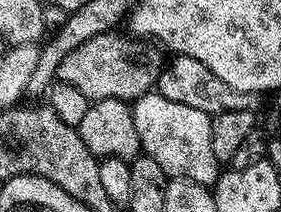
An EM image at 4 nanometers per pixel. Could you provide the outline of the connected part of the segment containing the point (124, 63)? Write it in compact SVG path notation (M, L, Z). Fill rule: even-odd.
M113 31L103 32L101 36L94 36L85 40L80 46L72 50L60 62L57 79L68 86L78 86L80 94L94 100L104 100L111 96L117 100L133 102L145 92L151 91L156 84L156 67L150 61L150 56L142 48L133 44L133 39L125 40Z

